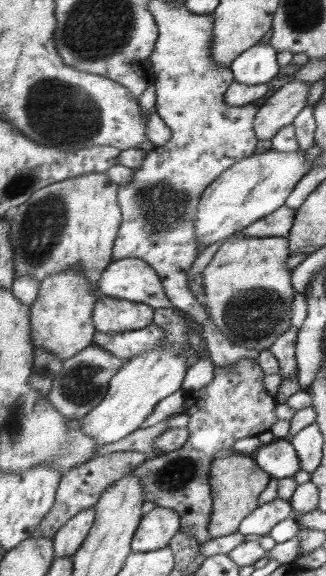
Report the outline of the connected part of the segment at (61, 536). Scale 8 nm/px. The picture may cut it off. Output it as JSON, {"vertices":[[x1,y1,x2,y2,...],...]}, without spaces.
{"vertices":[[89,508,75,516,55,536,56,558,75,556,84,546,97,519,97,510]]}

